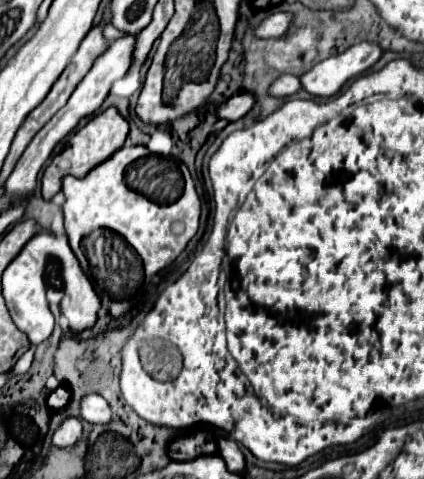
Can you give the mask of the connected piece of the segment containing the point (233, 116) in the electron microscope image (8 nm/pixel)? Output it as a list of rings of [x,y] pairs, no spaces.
[[[236,94],[218,106],[216,116],[222,120],[228,120],[228,122],[236,122],[252,108],[252,104],[254,104],[252,94]]]

